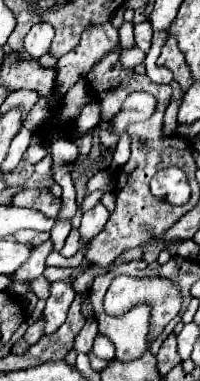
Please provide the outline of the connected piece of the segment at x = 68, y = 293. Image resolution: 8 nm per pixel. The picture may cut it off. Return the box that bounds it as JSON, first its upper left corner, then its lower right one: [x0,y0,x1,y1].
[44,282,76,334]

